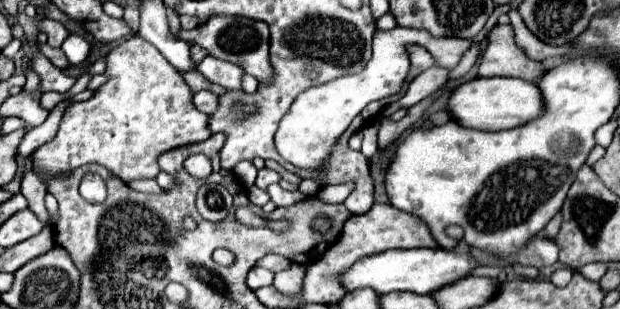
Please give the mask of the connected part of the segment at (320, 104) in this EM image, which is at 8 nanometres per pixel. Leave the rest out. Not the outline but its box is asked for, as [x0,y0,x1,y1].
[274,26,472,170]

